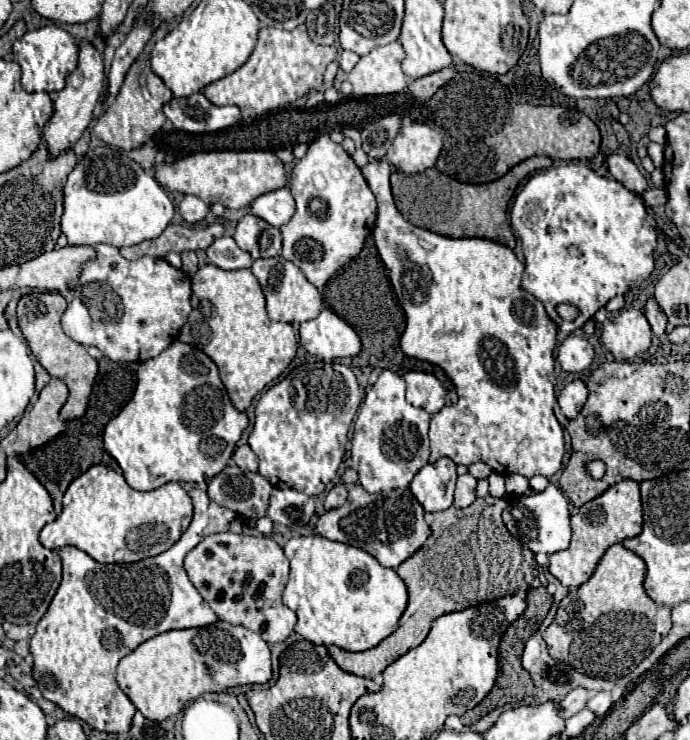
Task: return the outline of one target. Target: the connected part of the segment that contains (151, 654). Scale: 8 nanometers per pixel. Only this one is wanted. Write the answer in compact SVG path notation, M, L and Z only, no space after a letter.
M218 620L206 628L170 630L158 634L124 656L116 670L122 692L144 714L162 722L206 692L224 692L240 684L266 684L272 678L268 644L252 630Z

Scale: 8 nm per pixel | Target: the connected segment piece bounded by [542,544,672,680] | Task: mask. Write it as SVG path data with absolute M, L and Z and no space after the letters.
M622 544L610 546L604 556L600 558L598 570L594 570L592 578L576 588L576 592L568 594L556 612L554 622L544 630L544 640L548 646L548 652L554 660L570 664L580 674L592 676L592 678L604 678L604 680L618 680L632 672L634 666L638 666L658 644L664 636L668 636L672 628L670 620L670 608L656 604L648 594L644 592L644 572L646 564L628 548Z

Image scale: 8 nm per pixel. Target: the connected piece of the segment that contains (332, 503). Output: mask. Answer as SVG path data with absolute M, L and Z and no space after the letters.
M344 484L334 486L334 488L328 492L326 500L324 500L324 508L326 508L326 510L340 508L340 506L346 502L346 496L348 496L348 490L346 490L346 486L344 486Z

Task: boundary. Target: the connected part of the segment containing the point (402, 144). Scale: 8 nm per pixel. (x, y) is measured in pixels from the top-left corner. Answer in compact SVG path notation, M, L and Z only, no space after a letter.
M428 124L402 126L394 138L386 158L404 174L424 172L432 168L442 150L442 136Z

